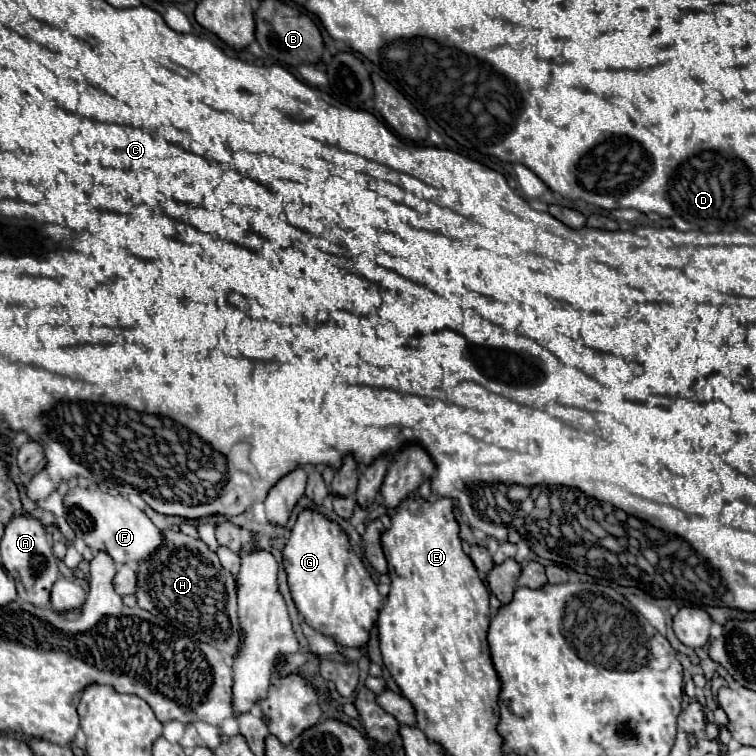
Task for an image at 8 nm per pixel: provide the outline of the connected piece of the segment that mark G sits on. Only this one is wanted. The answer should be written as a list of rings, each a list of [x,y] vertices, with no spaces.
[[[302,509],[290,531],[290,539],[284,545],[282,565],[288,575],[288,587],[290,587],[294,605],[304,615],[304,621],[310,627],[334,637],[336,643],[344,647],[352,647],[352,645],[360,647],[368,643],[368,631],[378,617],[378,603],[382,601],[382,595],[378,593],[376,583],[366,571],[362,559],[354,553],[348,535],[340,529],[336,521],[328,519],[324,513],[316,509]]]

